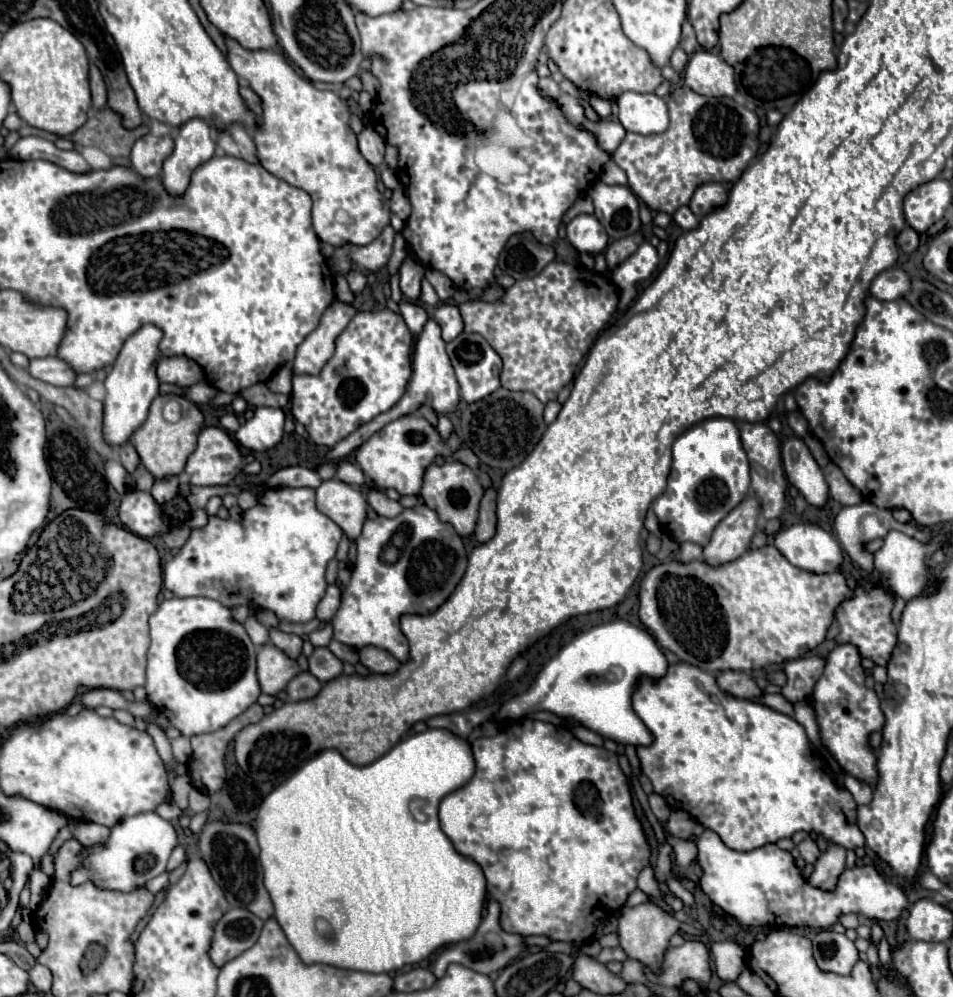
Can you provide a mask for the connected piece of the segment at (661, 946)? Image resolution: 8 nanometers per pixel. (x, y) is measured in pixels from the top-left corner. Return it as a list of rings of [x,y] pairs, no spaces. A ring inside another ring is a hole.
[[[646,901],[636,907],[624,907],[618,915],[618,937],[620,947],[628,953],[630,959],[638,959],[642,965],[652,967],[658,971],[664,951],[668,949],[668,939],[682,927],[680,921],[676,921],[672,915],[668,915],[664,909],[660,909],[656,903]]]

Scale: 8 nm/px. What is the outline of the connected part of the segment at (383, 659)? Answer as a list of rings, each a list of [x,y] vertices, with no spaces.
[[[364,647],[358,653],[360,653],[362,665],[366,665],[372,673],[392,675],[400,667],[400,661],[396,661],[388,651],[382,651],[382,649],[376,649],[376,647]]]

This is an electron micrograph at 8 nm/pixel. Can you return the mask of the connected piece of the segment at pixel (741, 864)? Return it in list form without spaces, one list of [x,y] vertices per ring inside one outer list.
[[[706,829],[700,839],[698,839],[698,863],[702,867],[702,877],[698,881],[702,893],[720,909],[724,909],[724,913],[728,917],[732,917],[736,923],[740,923],[740,927],[744,929],[780,929],[780,927],[810,927],[810,929],[830,929],[834,923],[838,923],[838,919],[842,915],[848,913],[856,913],[856,915],[864,915],[868,919],[874,921],[894,921],[900,917],[900,913],[908,907],[908,899],[906,895],[892,883],[884,881],[884,877],[876,871],[874,865],[854,865],[852,869],[844,869],[842,875],[838,877],[838,883],[832,891],[824,891],[820,887],[812,887],[808,883],[808,879],[804,877],[802,869],[796,865],[794,857],[790,851],[784,851],[780,847],[776,847],[774,843],[758,847],[754,851],[746,851],[746,853],[738,853],[730,847],[724,845],[724,841],[710,829]]]

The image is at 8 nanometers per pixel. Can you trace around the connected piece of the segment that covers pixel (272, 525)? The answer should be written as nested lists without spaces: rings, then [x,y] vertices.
[[[298,487],[298,489],[266,489],[264,493],[258,495],[258,503],[250,509],[246,509],[242,513],[242,519],[240,521],[234,521],[234,519],[220,519],[216,515],[210,515],[208,517],[208,523],[200,529],[192,529],[188,541],[184,543],[184,547],[164,563],[162,567],[162,579],[164,579],[164,589],[166,591],[172,591],[174,597],[192,597],[192,595],[200,595],[200,597],[210,597],[210,599],[216,599],[220,601],[222,605],[226,607],[238,607],[238,605],[246,605],[246,607],[254,607],[254,609],[268,609],[268,611],[274,611],[276,617],[280,621],[286,621],[286,623],[308,623],[314,619],[314,611],[316,611],[316,605],[318,601],[324,597],[324,591],[326,591],[326,581],[324,581],[324,573],[326,573],[326,565],[328,561],[336,555],[336,549],[338,549],[338,543],[342,539],[342,529],[332,521],[328,519],[324,513],[320,513],[316,509],[316,491],[310,489],[310,487]]]

